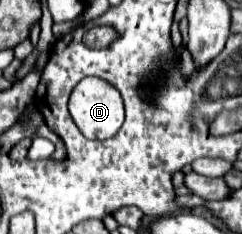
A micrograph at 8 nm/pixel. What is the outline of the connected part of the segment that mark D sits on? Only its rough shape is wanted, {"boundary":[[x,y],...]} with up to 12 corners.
{"boundary":[[98,77],[74,87],[68,107],[88,139],[116,135],[124,105]]}

